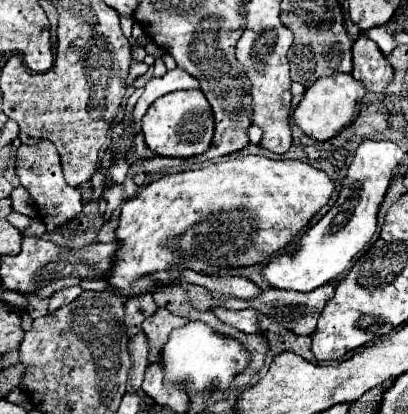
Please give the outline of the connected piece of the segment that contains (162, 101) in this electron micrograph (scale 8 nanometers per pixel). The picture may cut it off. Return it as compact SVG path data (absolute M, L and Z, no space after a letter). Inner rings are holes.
M200 89L172 91L158 97L142 119L142 133L146 145L162 157L194 157L210 147L214 135L214 115L210 103Z

